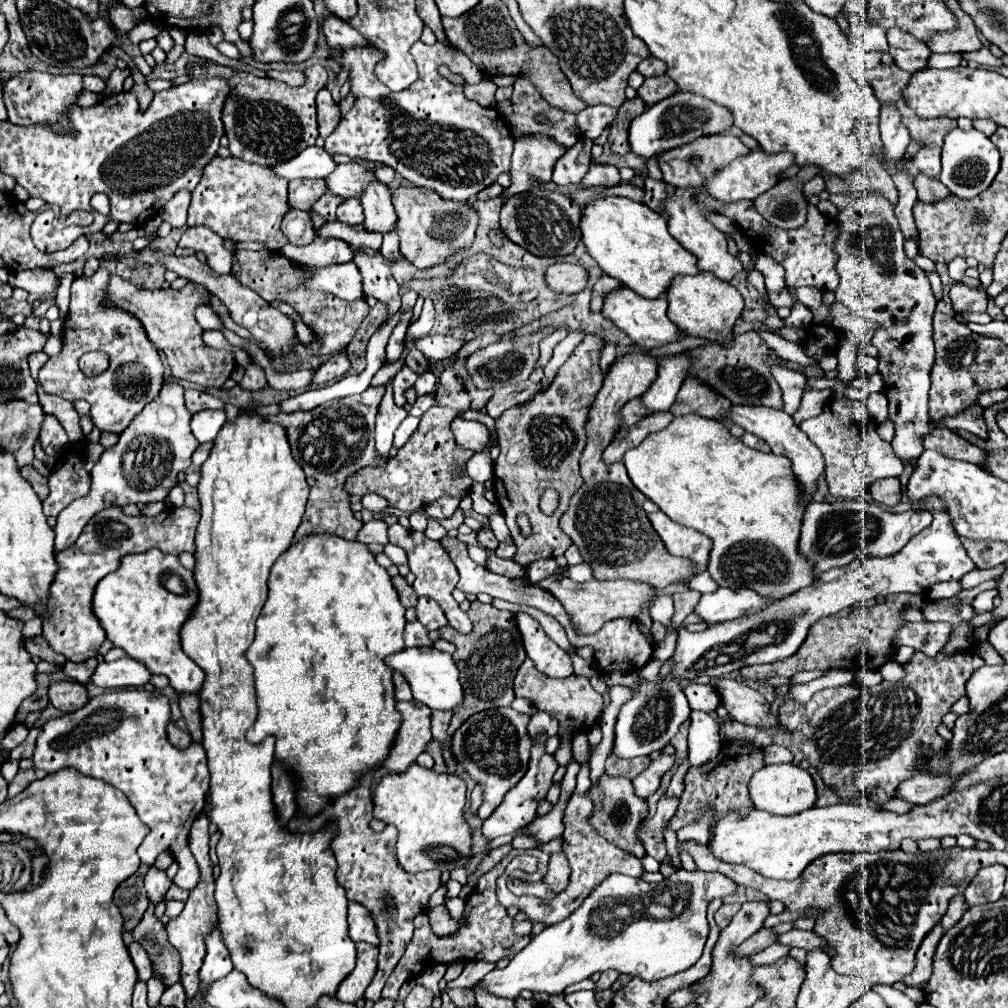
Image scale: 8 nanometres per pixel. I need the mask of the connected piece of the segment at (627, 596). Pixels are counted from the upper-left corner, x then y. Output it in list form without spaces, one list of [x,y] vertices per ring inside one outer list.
[[[546,577],[538,583],[542,589],[548,589],[570,613],[572,621],[576,623],[578,631],[588,635],[588,633],[596,633],[606,621],[612,621],[616,617],[628,617],[628,619],[638,619],[644,605],[650,605],[654,601],[654,587],[646,585],[646,583],[636,583],[636,581],[624,581],[624,579],[616,579],[616,581],[586,581],[586,583],[576,583],[568,577]]]

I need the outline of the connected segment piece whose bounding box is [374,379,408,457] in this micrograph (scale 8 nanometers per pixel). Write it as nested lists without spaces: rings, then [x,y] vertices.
[[[393,379],[386,385],[386,395],[378,407],[375,422],[375,447],[382,457],[388,457],[392,447],[392,437],[396,427],[407,417],[408,412],[403,407],[396,407],[393,398]]]

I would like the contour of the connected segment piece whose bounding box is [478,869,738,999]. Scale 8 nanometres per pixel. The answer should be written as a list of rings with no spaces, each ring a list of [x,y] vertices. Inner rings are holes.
[[[676,869],[662,883],[644,883],[630,881],[628,875],[608,875],[600,887],[584,899],[584,903],[564,921],[546,927],[540,935],[532,937],[532,943],[524,947],[510,961],[506,969],[494,969],[484,979],[480,979],[480,989],[490,995],[516,999],[522,989],[530,989],[534,993],[562,993],[568,985],[578,983],[592,973],[602,973],[606,969],[616,969],[620,973],[638,975],[646,981],[664,979],[674,973],[686,971],[692,967],[704,949],[708,939],[706,925],[706,907],[712,899],[724,899],[734,895],[738,885],[720,873],[704,873],[704,871],[686,871]],[[682,885],[682,903],[684,911],[672,919],[658,919],[648,923],[638,921],[602,921],[602,899],[620,899],[620,901],[638,901],[644,895],[662,893],[664,889],[678,889]]]

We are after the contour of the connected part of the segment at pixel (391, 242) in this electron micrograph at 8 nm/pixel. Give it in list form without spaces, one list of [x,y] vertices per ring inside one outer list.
[[[394,227],[388,235],[384,235],[384,243],[382,243],[380,253],[382,253],[384,259],[388,259],[388,261],[396,261],[396,259],[400,257],[400,249],[398,249],[398,231],[396,231],[396,227]]]

